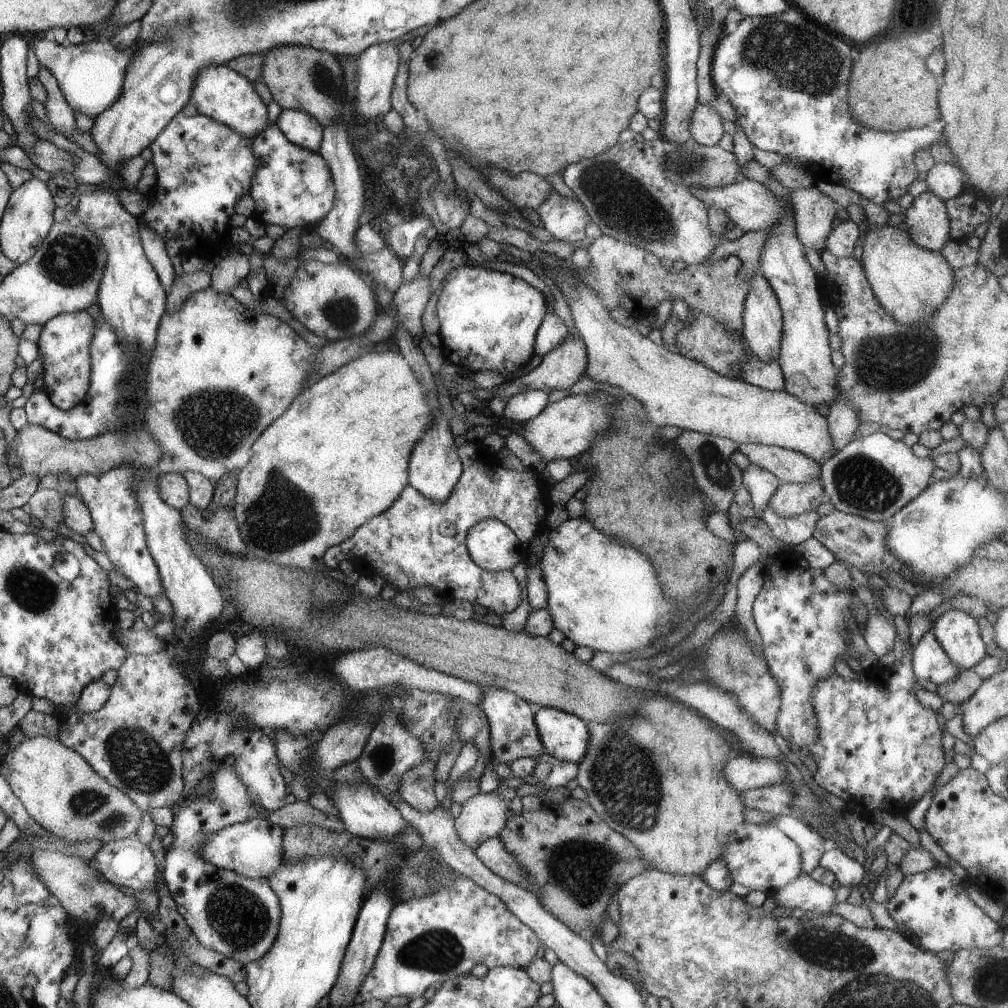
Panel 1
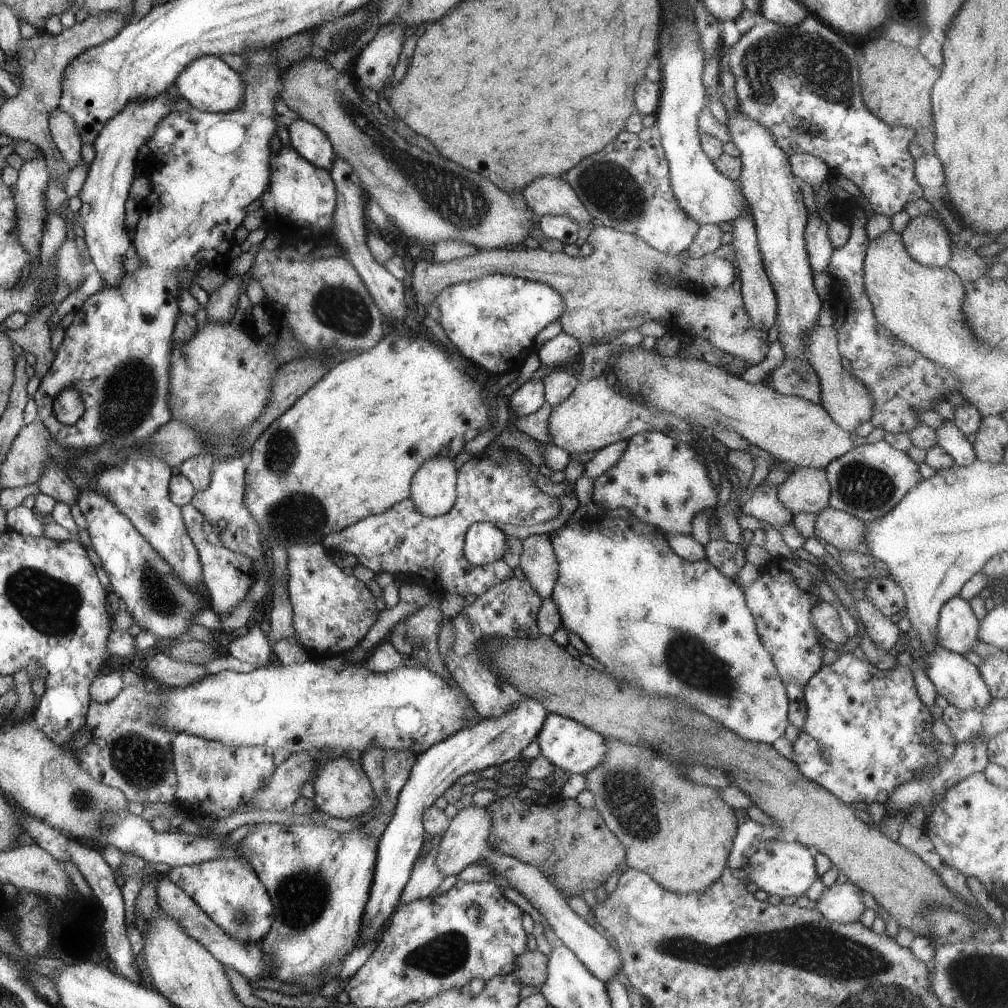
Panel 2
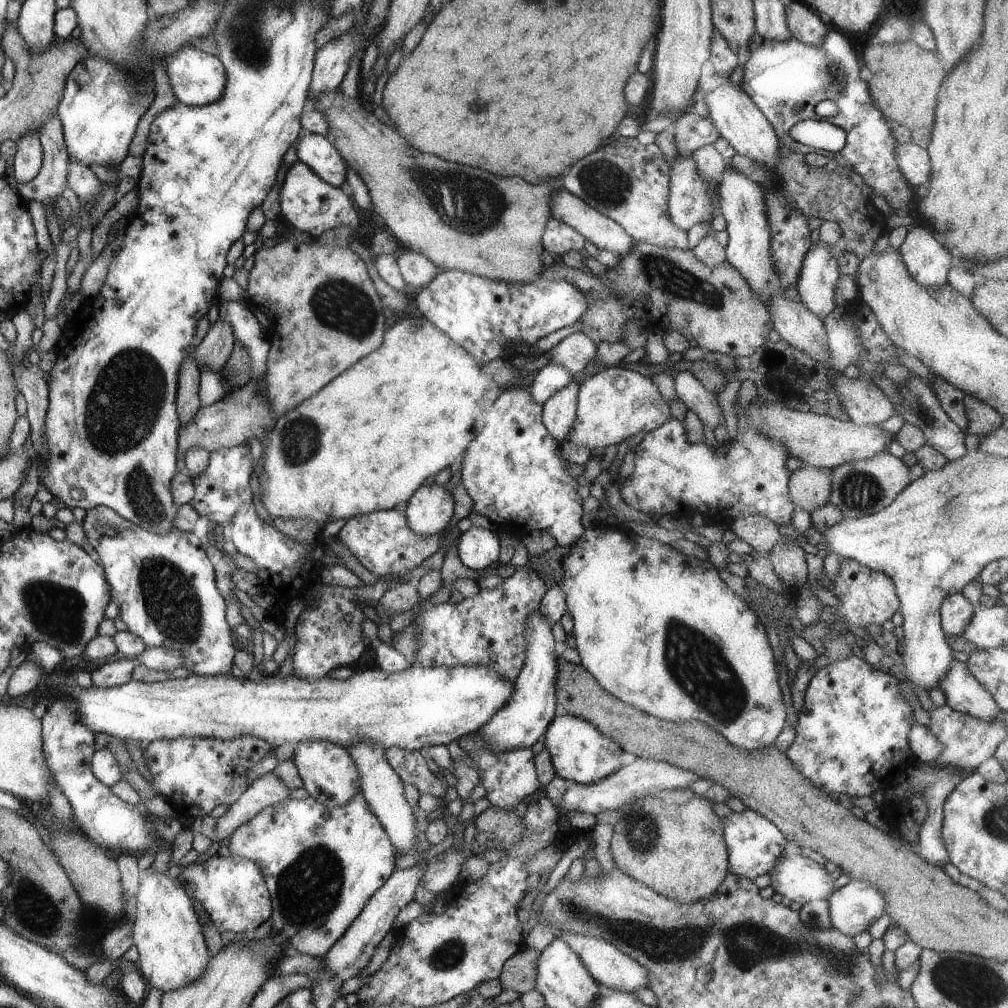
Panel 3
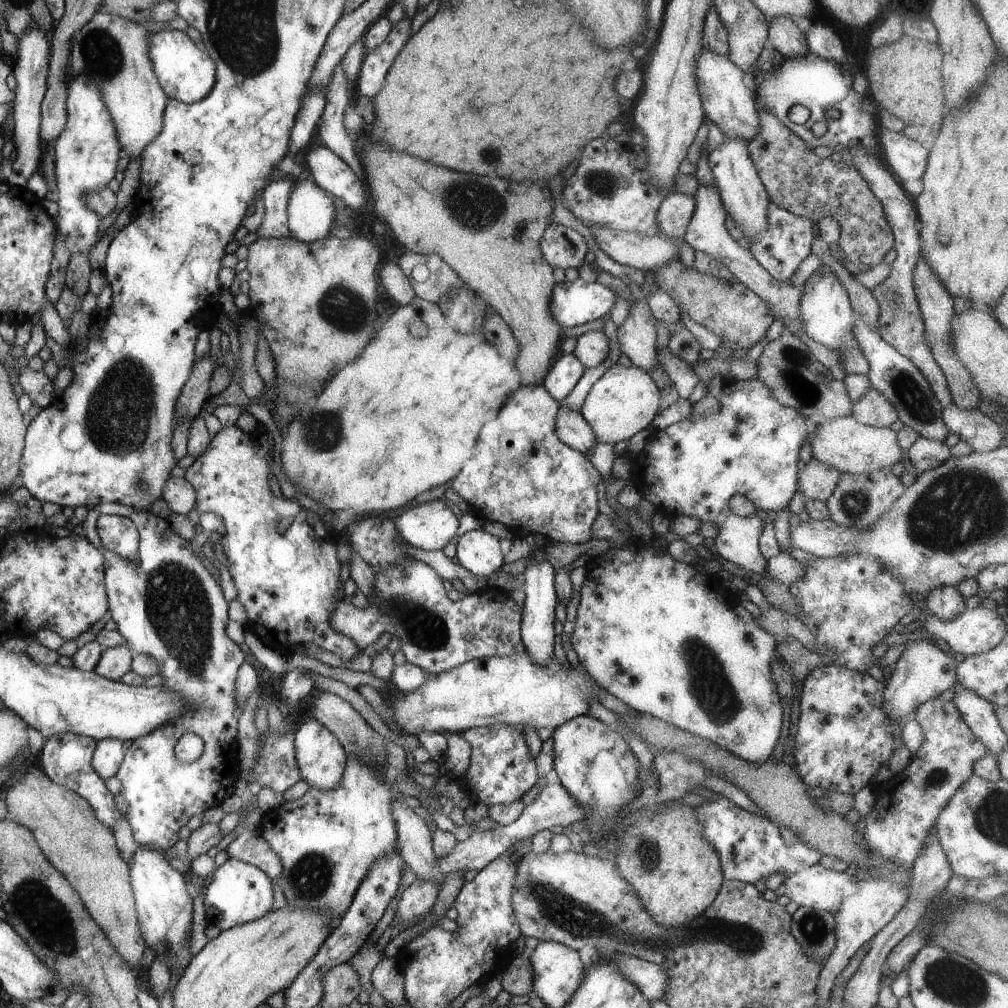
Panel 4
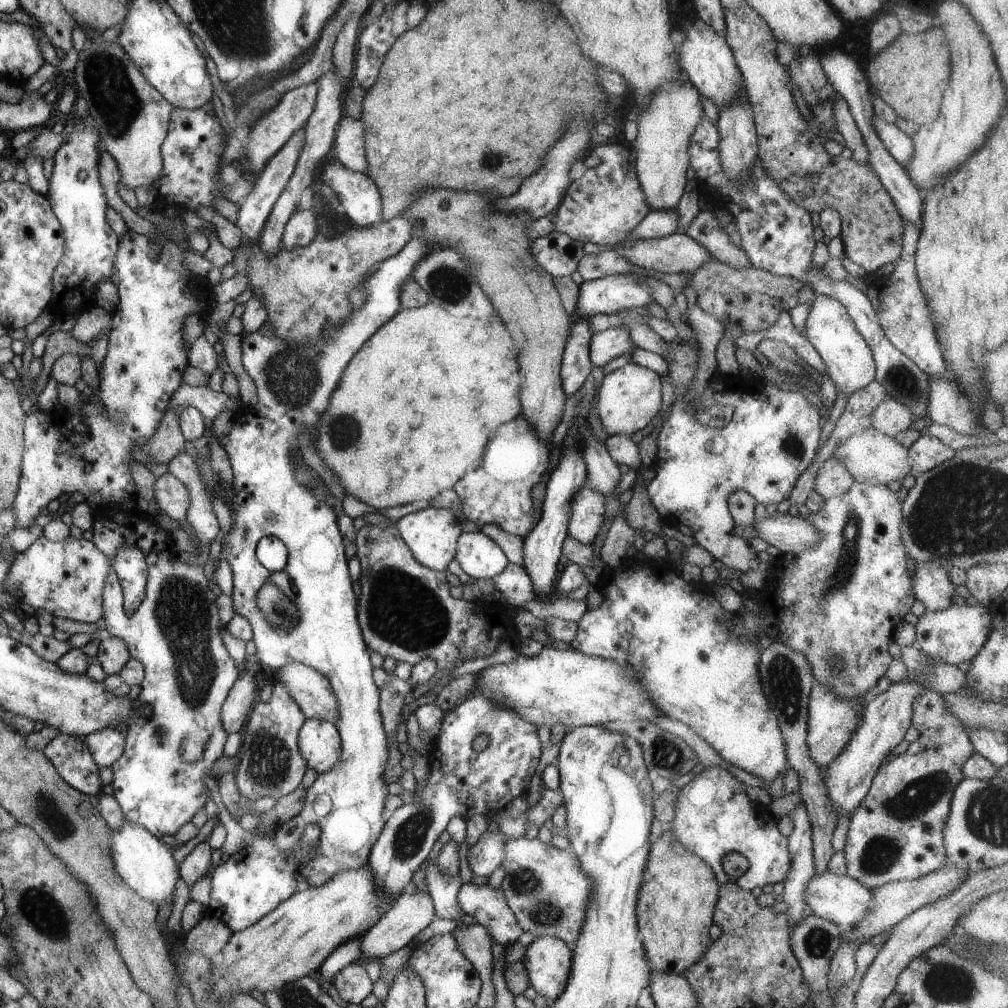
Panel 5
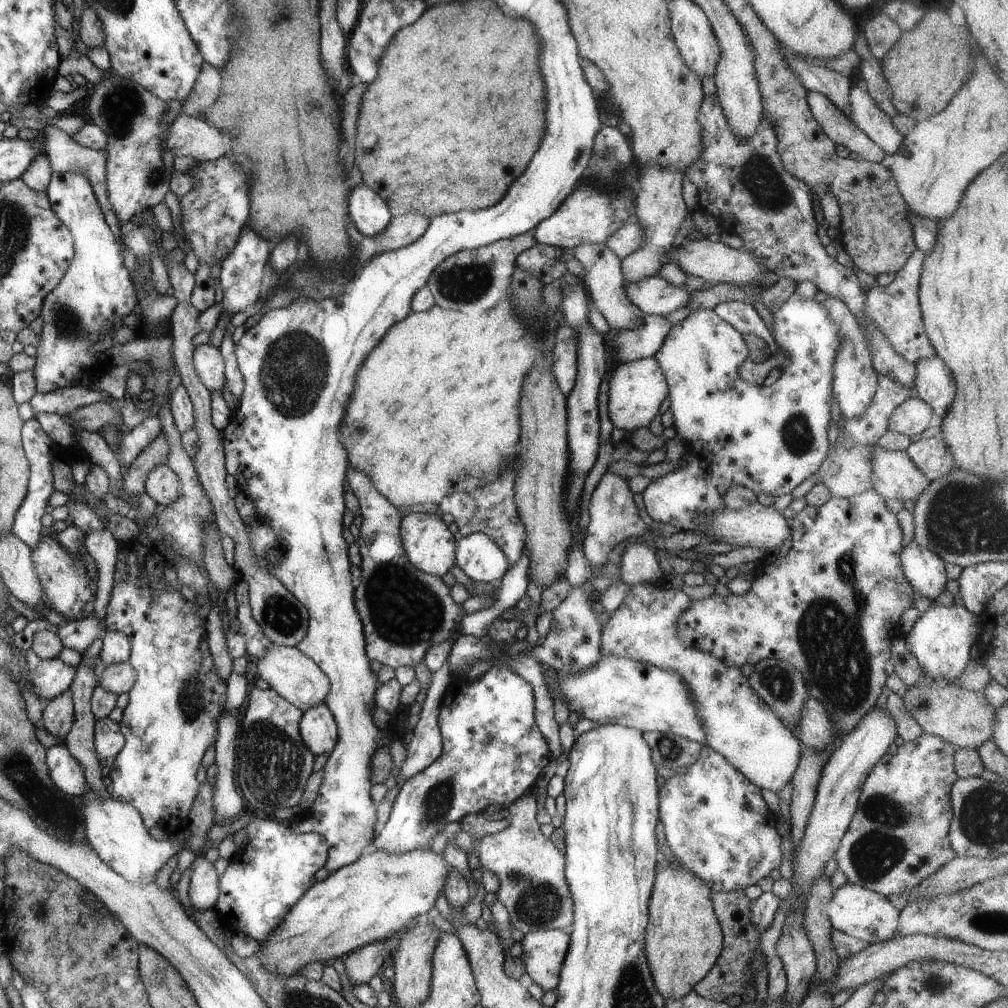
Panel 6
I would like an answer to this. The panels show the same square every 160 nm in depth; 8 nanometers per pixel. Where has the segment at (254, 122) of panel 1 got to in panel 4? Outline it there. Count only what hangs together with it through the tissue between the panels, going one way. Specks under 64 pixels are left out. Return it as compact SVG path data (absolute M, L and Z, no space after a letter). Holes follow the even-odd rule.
M166 28L157 33L150 32L148 46L155 74L169 100L174 99L190 105L203 101L208 94L211 94L214 82L218 82L218 78L214 78L214 74L218 74L214 66L215 60L206 52L198 50L196 44L186 36L186 32L178 32L178 29L166 30Z

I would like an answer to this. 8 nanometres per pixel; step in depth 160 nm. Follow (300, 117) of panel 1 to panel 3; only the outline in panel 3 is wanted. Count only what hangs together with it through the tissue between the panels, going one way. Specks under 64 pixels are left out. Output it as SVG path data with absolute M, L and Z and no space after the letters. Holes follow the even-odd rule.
M302 133L295 144L299 162L306 164L324 182L341 188L347 180L347 165L326 136Z

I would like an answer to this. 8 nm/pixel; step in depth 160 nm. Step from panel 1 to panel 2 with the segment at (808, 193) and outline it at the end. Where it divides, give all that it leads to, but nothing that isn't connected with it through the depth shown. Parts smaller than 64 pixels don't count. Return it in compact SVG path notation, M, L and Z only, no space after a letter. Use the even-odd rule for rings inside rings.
M818 211L809 214L805 230L805 245L814 273L827 271L828 262L835 249L827 233L827 226Z

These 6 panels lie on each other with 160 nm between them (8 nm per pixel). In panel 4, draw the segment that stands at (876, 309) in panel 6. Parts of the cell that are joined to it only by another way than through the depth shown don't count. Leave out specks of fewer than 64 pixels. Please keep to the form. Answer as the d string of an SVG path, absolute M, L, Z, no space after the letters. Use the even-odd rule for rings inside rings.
M850 148L849 152L850 156L852 156L852 165L864 178L872 193L882 204L884 216L886 216L895 241L895 260L890 266L892 271L882 284L876 286L871 291L872 296L880 304L877 332L884 342L896 348L900 354L906 356L922 372L922 376L928 380L936 400L940 402L941 407L946 408L953 401L951 400L946 378L940 366L934 360L932 352L926 346L923 315L920 311L920 304L916 300L916 290L914 290L914 272L916 272L914 268L918 264L921 252L921 238L920 232L918 232L918 214L913 204L913 197L902 188L902 184L890 173L882 157L879 157L877 154L870 154L866 148Z

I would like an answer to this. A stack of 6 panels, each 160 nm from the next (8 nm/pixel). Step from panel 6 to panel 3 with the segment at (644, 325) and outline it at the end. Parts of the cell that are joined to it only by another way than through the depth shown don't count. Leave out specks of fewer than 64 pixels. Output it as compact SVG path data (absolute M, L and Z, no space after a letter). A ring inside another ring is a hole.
M583 333L570 334L548 352L549 364L564 366L573 376L596 361L596 342Z

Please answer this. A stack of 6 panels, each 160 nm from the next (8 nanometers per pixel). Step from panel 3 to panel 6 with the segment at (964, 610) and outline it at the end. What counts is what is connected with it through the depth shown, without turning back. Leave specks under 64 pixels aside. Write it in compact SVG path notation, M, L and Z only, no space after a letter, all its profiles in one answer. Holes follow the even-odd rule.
M913 538L900 552L900 562L905 581L913 591L935 600L947 590L948 582L945 563L932 550L922 548Z

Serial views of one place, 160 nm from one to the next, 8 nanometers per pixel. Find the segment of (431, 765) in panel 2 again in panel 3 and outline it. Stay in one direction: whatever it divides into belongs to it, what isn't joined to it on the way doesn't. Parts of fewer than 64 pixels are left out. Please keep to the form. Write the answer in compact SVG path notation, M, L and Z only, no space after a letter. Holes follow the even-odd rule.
M536 608L526 622L524 642L526 642L526 658L524 667L514 684L514 698L494 714L488 724L482 726L475 734L486 748L494 750L513 750L532 747L548 729L555 717L558 716L558 703L556 701L556 674L558 674L558 659L560 647L552 634L552 626L548 620L540 614L540 608Z

